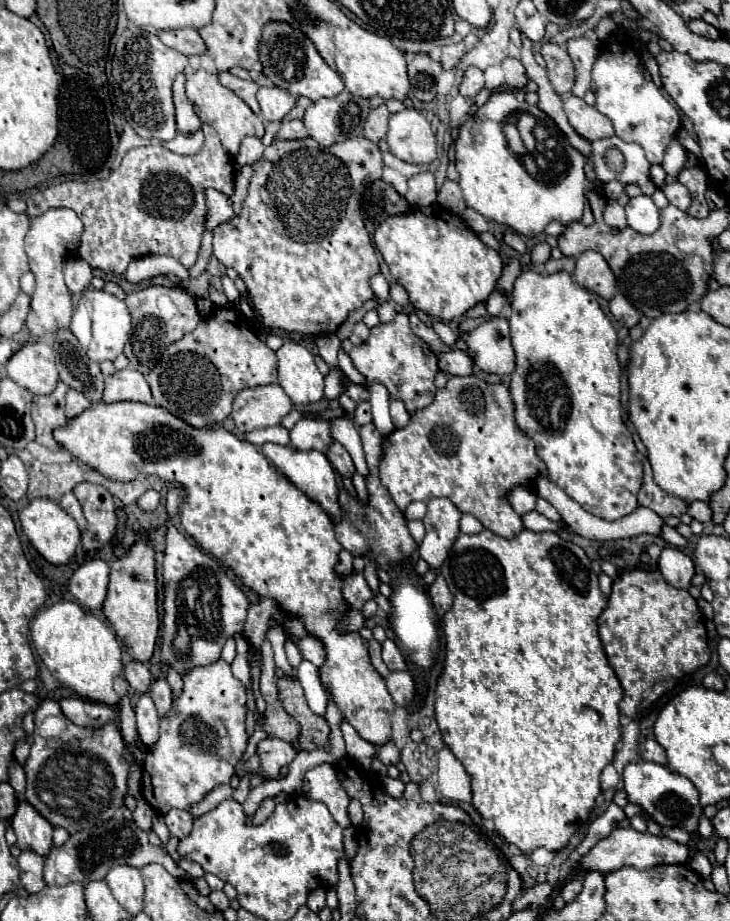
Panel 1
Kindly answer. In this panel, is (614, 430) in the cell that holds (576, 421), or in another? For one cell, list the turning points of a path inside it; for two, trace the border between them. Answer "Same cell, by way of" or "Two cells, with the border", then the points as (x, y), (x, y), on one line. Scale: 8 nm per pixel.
Same cell, by way of (590, 412)

